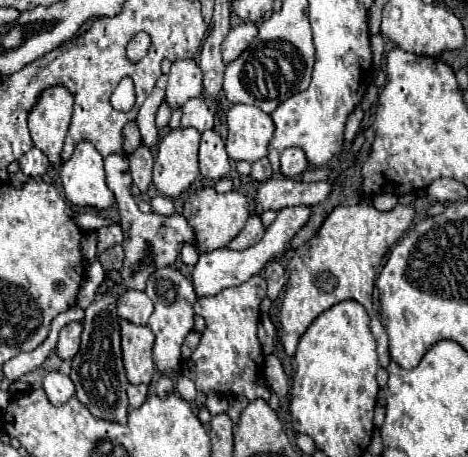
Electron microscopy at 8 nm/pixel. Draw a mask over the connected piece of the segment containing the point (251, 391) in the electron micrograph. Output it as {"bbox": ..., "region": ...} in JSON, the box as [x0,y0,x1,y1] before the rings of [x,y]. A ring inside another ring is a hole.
{"bbox":[190,275,271,401],"region":[[[253,275],[249,281],[219,291],[213,297],[199,297],[195,303],[195,313],[205,317],[207,327],[203,331],[199,347],[190,359],[197,367],[197,391],[209,395],[245,395],[249,401],[265,399],[269,401],[271,391],[261,385],[259,373],[263,371],[263,351],[257,337],[259,323],[259,303],[267,293],[267,283],[261,275]]]}

